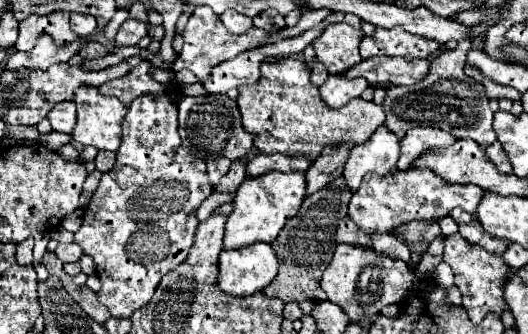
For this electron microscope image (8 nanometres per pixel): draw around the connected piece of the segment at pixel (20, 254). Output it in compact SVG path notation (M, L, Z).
M33 237L17 243L17 263L21 263L21 265L33 263Z

